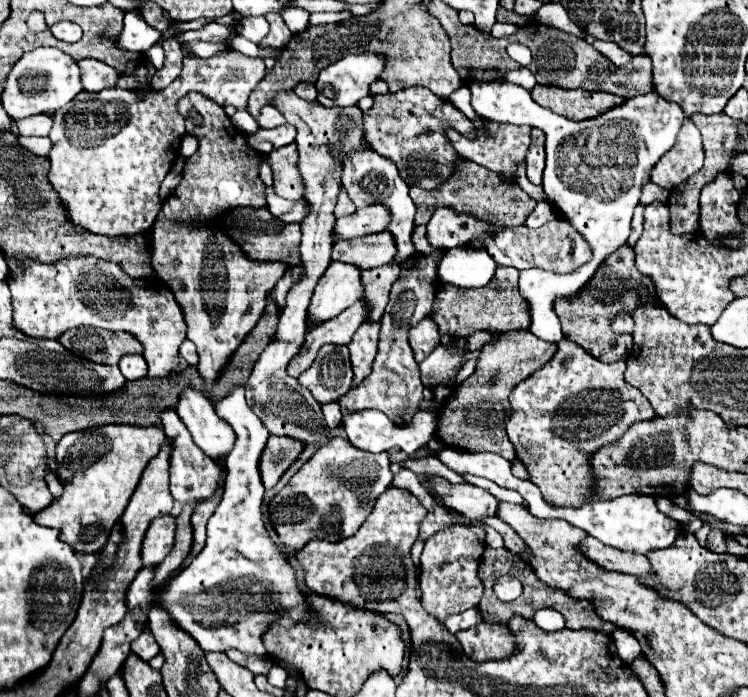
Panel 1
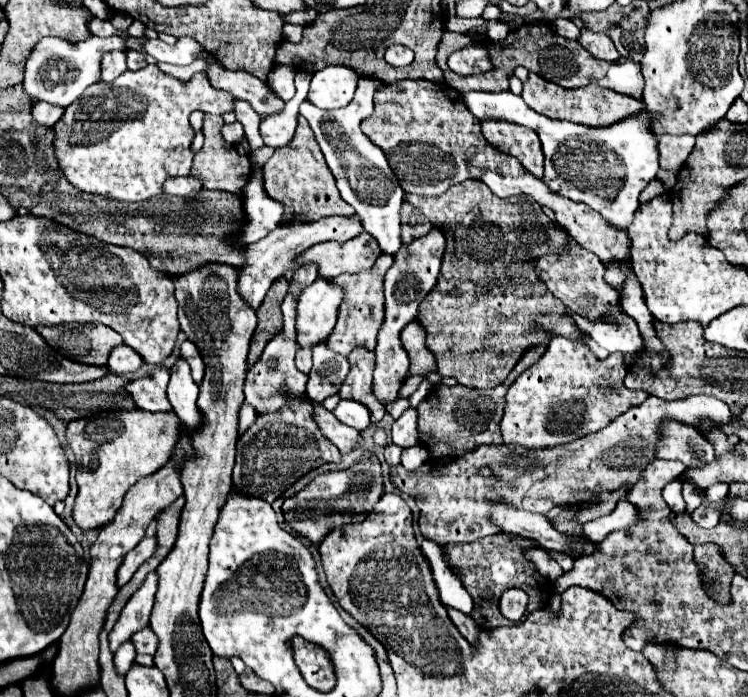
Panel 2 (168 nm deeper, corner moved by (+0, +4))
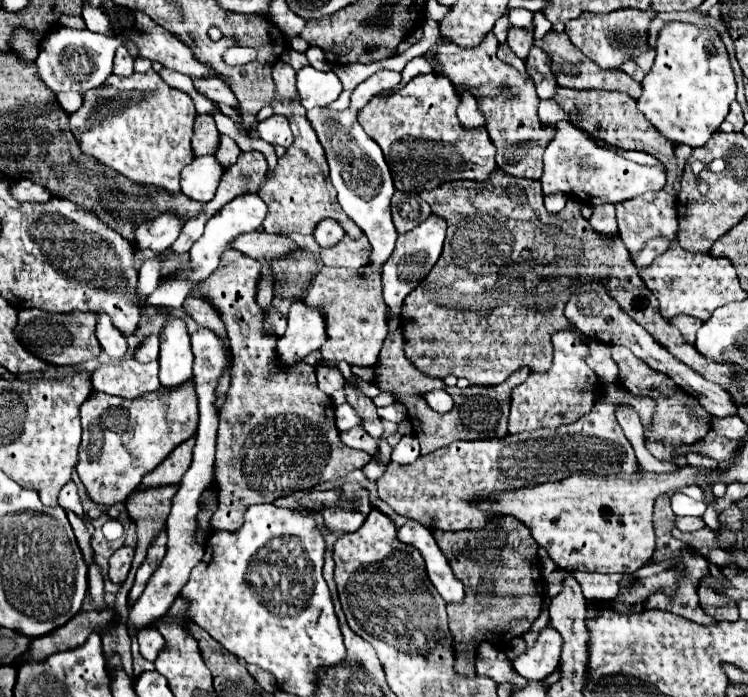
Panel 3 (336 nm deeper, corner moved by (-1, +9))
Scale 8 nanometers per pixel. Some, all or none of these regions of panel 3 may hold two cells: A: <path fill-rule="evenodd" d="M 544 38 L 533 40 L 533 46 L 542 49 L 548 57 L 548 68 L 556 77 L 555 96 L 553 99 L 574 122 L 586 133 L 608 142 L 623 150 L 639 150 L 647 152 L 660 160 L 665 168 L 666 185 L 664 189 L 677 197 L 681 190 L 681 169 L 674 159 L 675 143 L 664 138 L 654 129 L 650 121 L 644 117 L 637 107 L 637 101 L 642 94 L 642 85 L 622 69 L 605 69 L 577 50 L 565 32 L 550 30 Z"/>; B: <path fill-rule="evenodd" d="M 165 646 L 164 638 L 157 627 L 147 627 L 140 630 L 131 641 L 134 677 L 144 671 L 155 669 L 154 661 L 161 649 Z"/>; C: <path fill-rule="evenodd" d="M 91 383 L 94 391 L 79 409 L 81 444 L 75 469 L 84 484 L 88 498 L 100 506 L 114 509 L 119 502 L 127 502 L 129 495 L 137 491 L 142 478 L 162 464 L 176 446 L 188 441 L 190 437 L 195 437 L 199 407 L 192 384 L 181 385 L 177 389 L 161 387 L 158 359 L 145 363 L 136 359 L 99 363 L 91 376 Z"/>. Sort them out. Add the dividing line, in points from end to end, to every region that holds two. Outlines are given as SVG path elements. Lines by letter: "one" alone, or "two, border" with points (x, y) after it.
A: two, border (557, 85), (574, 89), (612, 89), (627, 93), (637, 100)
B: two, border (135, 637), (138, 651), (149, 661), (153, 662)
C: two, border (161, 387), (154, 392), (146, 392), (134, 399), (94, 390)

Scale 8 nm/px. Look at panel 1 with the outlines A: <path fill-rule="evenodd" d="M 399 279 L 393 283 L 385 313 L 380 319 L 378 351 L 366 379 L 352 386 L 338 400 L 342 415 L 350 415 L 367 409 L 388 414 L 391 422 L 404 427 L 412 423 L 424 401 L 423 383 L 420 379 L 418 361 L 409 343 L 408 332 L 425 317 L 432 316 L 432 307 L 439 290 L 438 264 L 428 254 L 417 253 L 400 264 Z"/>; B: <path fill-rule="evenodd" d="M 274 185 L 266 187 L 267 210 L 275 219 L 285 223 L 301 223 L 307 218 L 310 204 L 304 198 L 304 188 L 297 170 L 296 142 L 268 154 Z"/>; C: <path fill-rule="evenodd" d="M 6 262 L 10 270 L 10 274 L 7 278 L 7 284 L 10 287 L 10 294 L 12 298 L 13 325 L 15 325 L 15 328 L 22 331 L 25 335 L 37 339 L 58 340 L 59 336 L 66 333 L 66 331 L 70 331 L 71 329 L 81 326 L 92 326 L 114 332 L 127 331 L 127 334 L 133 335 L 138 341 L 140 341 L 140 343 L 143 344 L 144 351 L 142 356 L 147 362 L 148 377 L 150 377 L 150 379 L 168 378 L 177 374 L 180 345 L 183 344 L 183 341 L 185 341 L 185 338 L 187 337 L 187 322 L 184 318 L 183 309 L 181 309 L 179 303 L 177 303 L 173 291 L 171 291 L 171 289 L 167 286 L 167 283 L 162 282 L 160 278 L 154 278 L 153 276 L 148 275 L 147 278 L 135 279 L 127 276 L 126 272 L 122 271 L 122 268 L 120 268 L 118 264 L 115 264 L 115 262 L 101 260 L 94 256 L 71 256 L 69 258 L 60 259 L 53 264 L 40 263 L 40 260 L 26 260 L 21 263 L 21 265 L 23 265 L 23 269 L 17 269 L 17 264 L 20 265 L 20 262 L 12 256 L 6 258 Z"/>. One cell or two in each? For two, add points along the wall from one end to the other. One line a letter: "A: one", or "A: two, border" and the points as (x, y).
A: one
B: two, border (272, 187), (276, 194), (292, 201), (303, 198)
C: one

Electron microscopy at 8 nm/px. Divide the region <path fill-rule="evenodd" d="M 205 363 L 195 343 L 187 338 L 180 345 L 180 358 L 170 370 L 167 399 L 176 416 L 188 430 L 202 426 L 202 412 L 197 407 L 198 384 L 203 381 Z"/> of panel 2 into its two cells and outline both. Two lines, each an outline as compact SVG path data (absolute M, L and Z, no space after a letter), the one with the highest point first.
M189 338L180 345L180 358L187 360L190 365L192 379L194 379L195 384L200 384L203 381L205 363L198 347L195 343L189 341Z
M179 358L170 370L167 384L167 399L176 416L184 422L188 430L198 430L202 426L202 412L197 407L199 396L198 384L192 379L191 369L187 360Z

